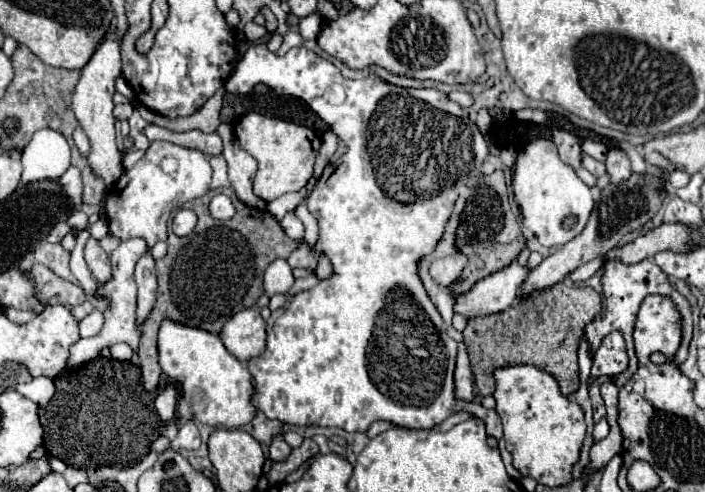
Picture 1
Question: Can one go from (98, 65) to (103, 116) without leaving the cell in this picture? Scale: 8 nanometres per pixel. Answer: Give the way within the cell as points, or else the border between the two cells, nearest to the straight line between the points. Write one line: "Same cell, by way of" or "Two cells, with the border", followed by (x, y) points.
Same cell, by way of (102, 96), (105, 111)

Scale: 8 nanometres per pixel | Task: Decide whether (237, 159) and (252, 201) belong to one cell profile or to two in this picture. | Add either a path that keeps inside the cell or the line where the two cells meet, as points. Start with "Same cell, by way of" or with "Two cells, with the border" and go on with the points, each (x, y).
Same cell, by way of (243, 180)

